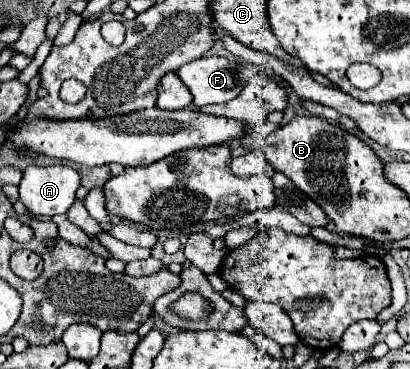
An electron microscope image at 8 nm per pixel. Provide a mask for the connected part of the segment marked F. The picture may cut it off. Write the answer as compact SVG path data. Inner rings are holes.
M204 56L194 62L184 64L182 68L178 68L176 74L190 90L190 94L194 98L194 106L200 108L206 104L220 104L220 102L228 102L228 100L236 98L244 90L246 82L256 74L256 66L246 66L246 62L228 60L222 56Z

